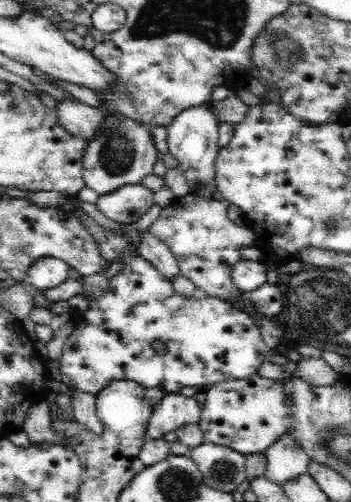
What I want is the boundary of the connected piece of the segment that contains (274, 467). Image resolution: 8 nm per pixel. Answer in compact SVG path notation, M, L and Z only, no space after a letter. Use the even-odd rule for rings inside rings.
M282 433L265 451L267 468L265 478L282 486L308 471L310 458L291 435Z

